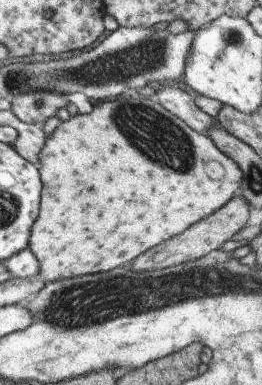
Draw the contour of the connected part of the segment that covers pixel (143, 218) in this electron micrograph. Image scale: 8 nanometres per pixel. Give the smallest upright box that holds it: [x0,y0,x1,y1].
[28,95,244,282]

